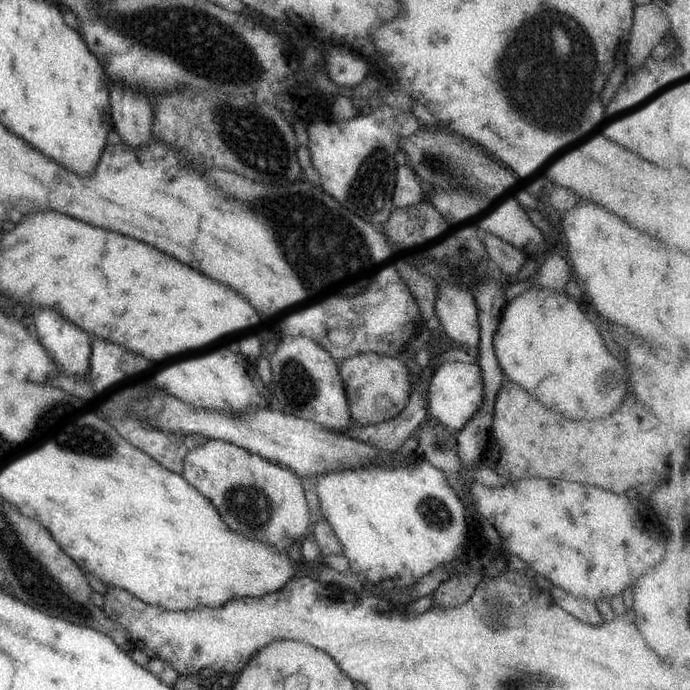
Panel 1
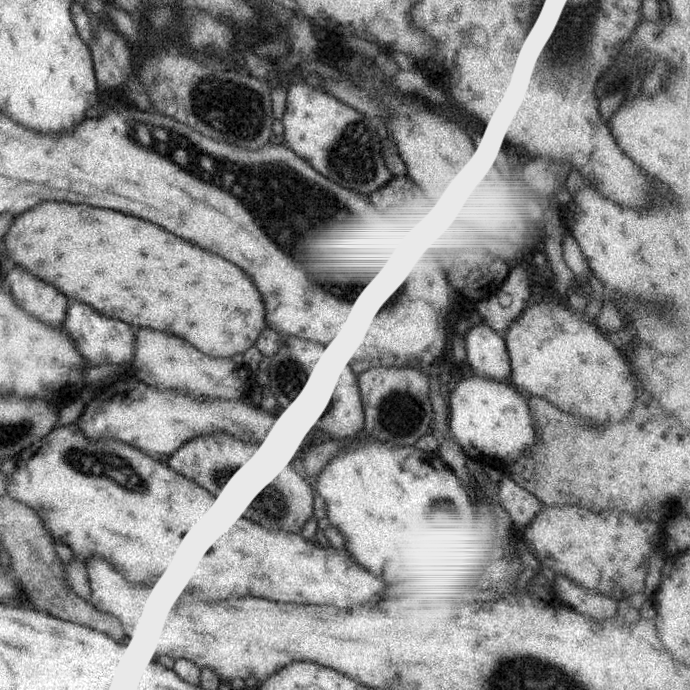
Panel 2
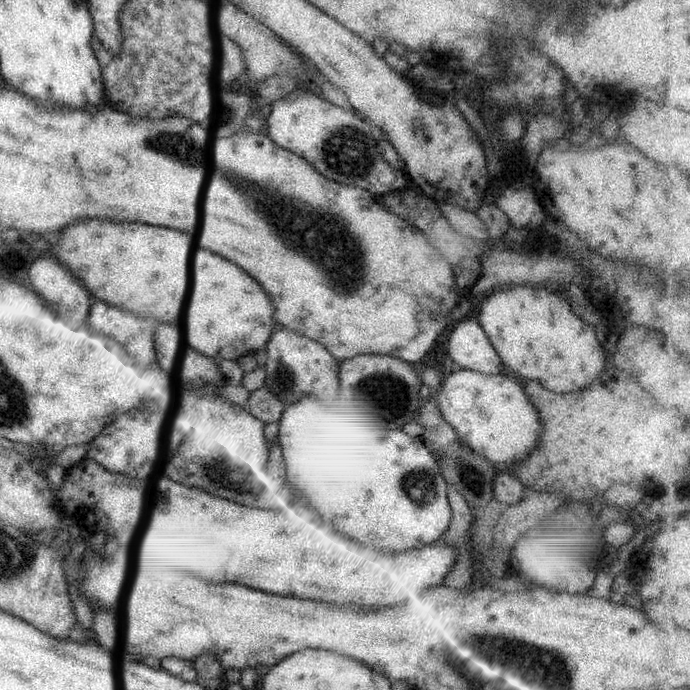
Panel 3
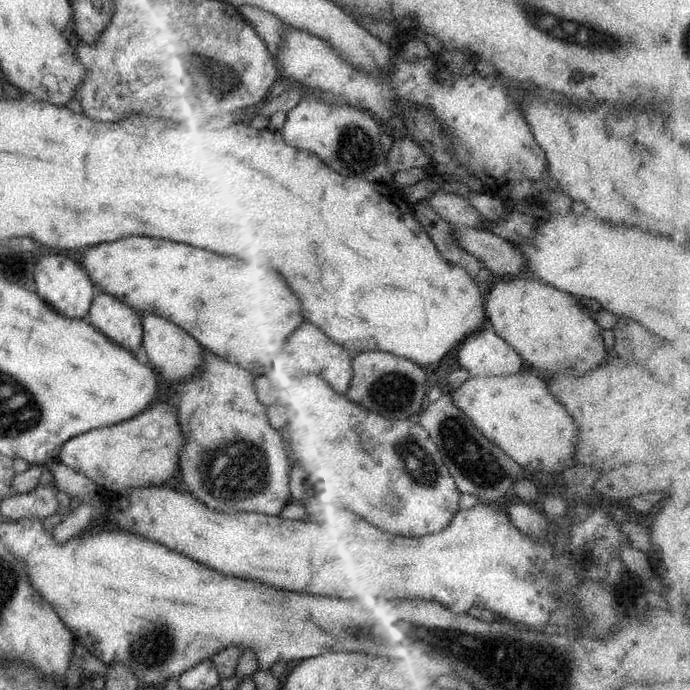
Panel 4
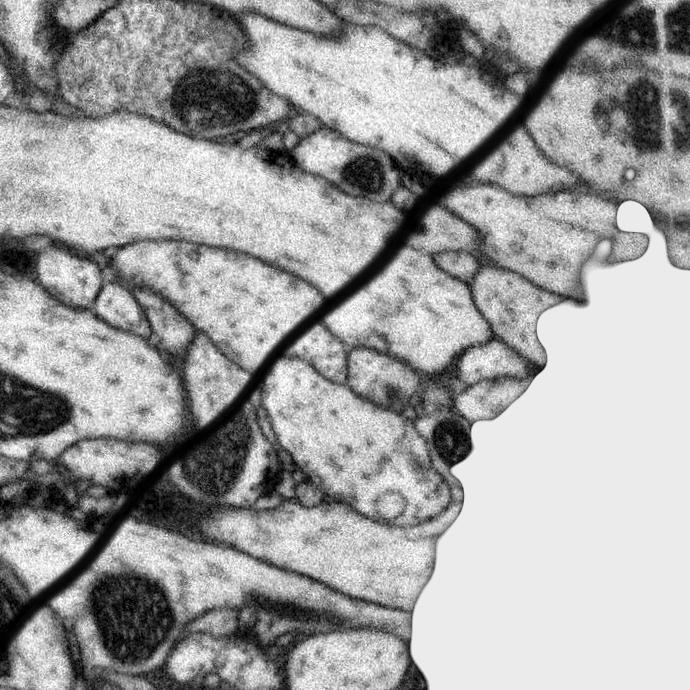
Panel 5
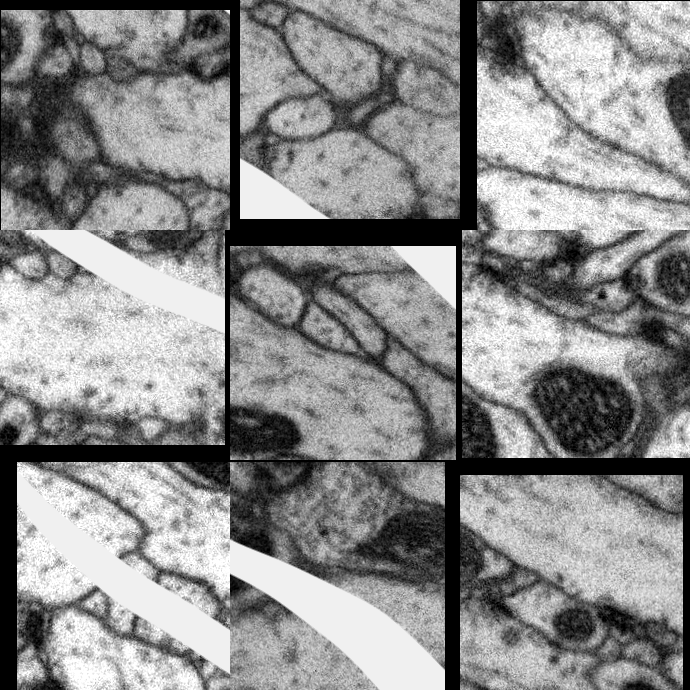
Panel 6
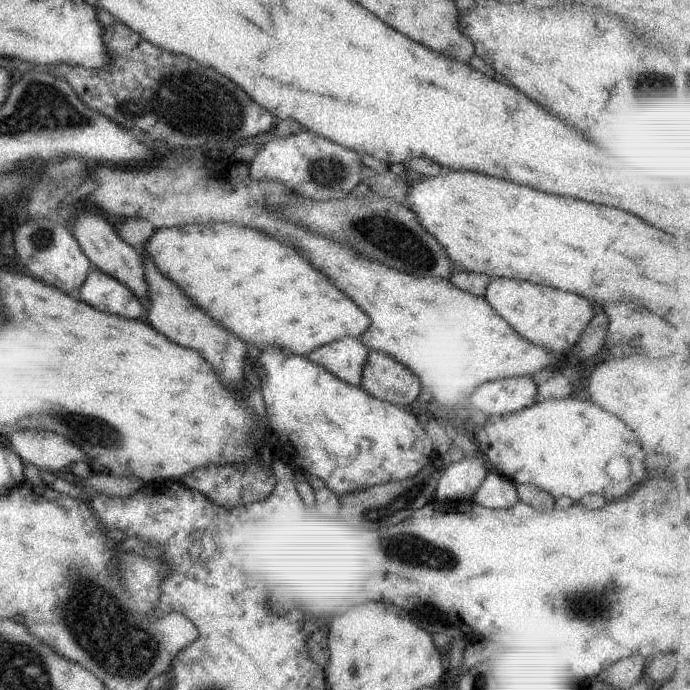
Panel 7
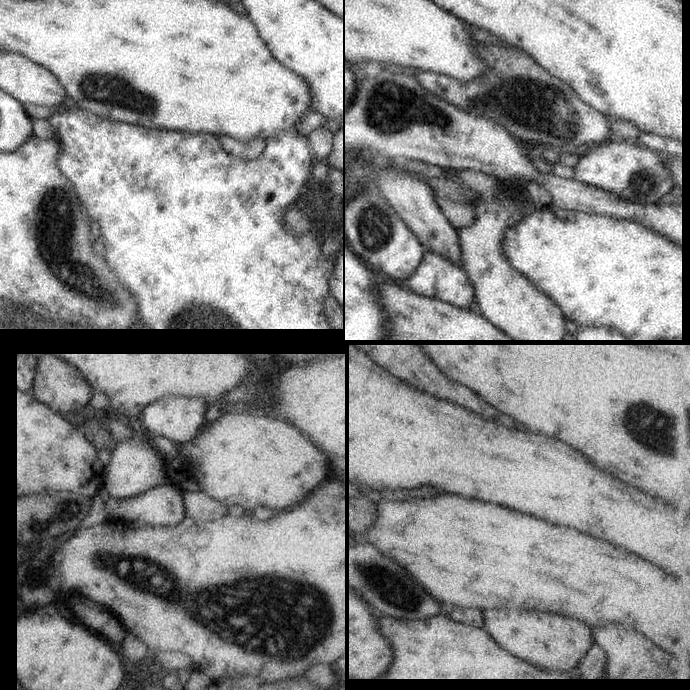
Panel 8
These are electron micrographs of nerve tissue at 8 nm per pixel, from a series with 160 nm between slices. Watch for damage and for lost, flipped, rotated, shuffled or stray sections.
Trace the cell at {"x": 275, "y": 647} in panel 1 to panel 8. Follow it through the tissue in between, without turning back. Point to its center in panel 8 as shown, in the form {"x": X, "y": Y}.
{"x": 62, "y": 661}

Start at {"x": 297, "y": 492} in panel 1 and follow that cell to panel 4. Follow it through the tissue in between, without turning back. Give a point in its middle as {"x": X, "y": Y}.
{"x": 232, "y": 461}

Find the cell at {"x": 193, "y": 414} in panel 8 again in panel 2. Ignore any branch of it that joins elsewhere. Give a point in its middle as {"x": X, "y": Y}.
{"x": 485, "y": 351}

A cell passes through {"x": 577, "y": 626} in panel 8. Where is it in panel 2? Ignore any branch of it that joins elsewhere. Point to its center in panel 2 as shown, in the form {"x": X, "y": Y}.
{"x": 553, "y": 353}

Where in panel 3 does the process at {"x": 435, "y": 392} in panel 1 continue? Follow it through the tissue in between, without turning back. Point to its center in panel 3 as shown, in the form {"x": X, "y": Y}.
{"x": 491, "y": 416}

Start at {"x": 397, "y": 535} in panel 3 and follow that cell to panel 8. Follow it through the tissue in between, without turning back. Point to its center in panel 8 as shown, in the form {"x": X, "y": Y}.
{"x": 25, "y": 447}

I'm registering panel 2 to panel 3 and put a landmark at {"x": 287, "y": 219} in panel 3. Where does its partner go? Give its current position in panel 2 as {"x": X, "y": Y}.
{"x": 295, "y": 218}

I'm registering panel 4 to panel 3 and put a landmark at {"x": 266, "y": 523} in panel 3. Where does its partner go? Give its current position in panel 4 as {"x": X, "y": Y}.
{"x": 275, "y": 529}

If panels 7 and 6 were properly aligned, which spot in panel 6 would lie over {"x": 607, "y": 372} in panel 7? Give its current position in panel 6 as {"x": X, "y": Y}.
{"x": 397, "y": 114}

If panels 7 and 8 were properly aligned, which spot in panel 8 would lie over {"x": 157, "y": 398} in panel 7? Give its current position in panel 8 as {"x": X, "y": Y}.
{"x": 155, "y": 37}

